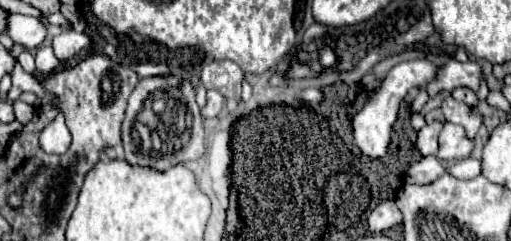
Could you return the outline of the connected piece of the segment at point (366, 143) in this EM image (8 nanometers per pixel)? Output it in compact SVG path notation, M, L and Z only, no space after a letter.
M414 59L414 61L402 61L398 65L394 65L386 79L382 81L382 85L378 87L378 91L374 93L374 97L356 113L352 127L354 127L354 141L360 147L360 151L364 155L370 157L382 157L388 149L390 143L390 131L392 125L396 121L396 113L398 113L398 105L404 99L404 95L412 89L412 87L426 87L432 79L436 79L436 71L440 71L440 65L436 65L430 59Z

